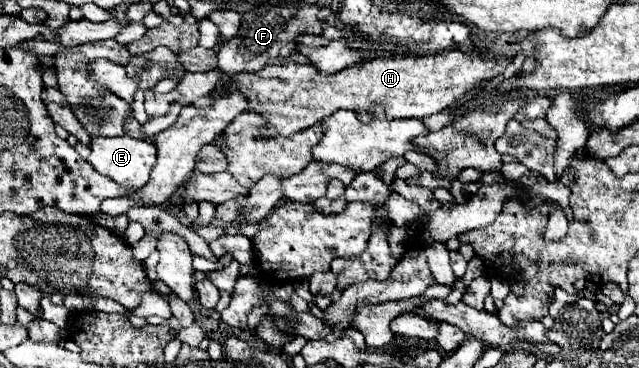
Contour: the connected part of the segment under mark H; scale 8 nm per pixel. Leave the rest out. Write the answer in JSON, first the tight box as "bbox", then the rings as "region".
{"bbox":[232,35,512,137],"region":[[[300,35],[298,51],[306,55],[312,65],[270,65],[258,73],[236,75],[232,83],[232,89],[240,89],[248,95],[250,101],[260,103],[260,107],[256,107],[256,113],[262,113],[268,127],[284,137],[320,123],[322,119],[334,115],[338,109],[352,109],[366,121],[368,115],[374,113],[374,107],[382,105],[388,119],[424,119],[432,113],[444,111],[462,95],[472,91],[478,83],[490,81],[496,75],[504,73],[504,69],[512,63],[510,57],[482,59],[480,55],[468,55],[458,49],[446,49],[434,55],[380,57],[366,61],[368,51],[346,45],[346,39],[328,39],[324,35]]]}

